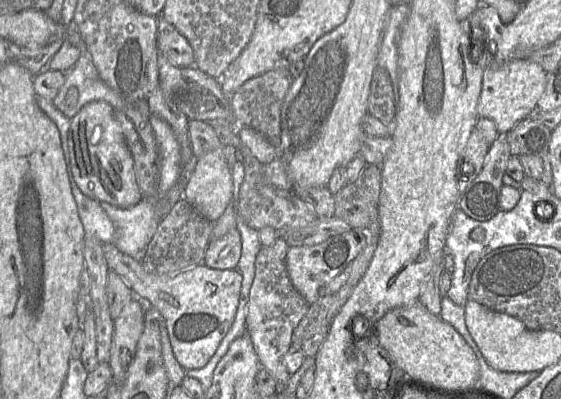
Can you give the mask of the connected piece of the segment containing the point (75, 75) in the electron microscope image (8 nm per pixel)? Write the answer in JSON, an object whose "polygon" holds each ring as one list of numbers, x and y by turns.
{"polygon":[[87,50,82,52,74,67,64,73,65,83,54,98,53,104,69,119,72,119,83,106,95,101,104,101,115,111,128,105,120,94,99,77]]}

